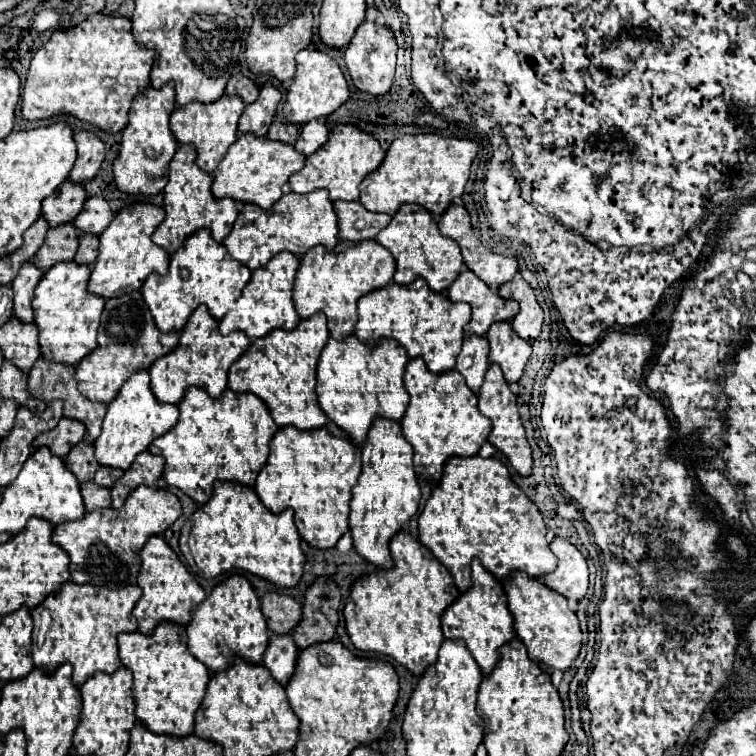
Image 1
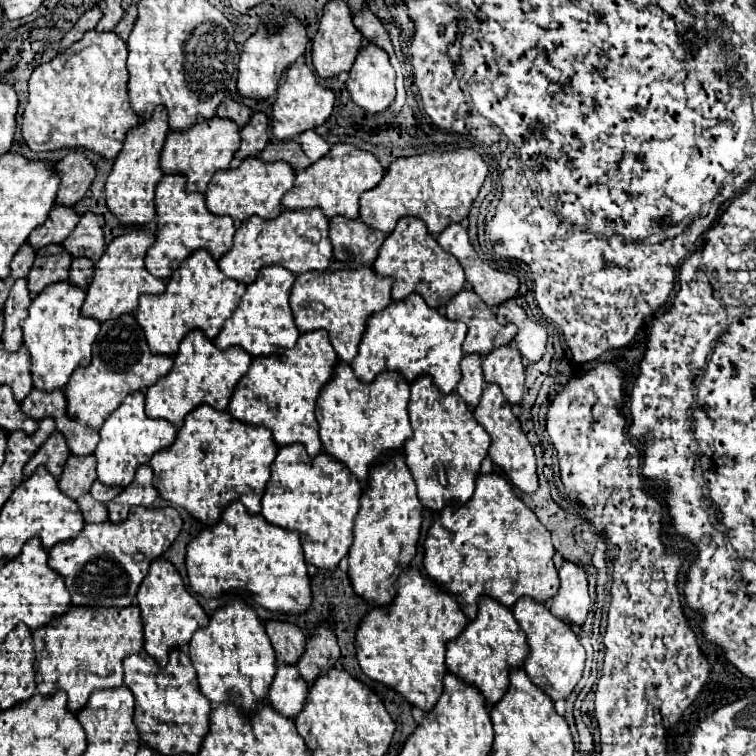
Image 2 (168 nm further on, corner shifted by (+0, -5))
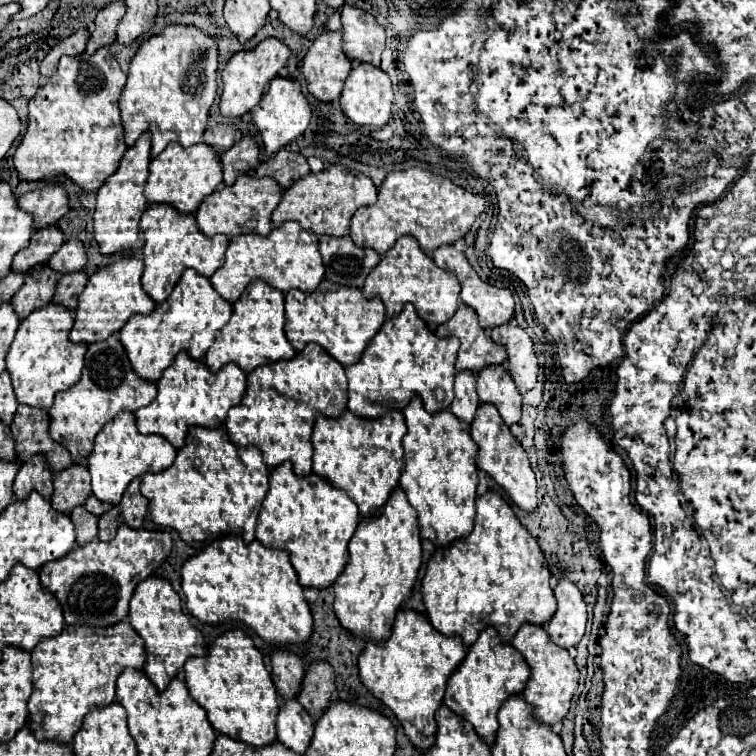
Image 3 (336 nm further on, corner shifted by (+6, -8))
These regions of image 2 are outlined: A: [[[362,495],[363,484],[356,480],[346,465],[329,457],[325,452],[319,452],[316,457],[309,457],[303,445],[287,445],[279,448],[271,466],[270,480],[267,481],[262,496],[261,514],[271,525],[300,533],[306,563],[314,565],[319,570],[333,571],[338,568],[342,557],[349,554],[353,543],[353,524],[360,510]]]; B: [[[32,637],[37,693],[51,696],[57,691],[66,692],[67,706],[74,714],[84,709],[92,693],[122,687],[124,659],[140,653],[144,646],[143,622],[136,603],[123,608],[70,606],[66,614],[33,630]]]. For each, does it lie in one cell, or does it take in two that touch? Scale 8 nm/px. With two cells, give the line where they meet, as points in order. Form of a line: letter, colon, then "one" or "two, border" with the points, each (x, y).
A: one
B: one

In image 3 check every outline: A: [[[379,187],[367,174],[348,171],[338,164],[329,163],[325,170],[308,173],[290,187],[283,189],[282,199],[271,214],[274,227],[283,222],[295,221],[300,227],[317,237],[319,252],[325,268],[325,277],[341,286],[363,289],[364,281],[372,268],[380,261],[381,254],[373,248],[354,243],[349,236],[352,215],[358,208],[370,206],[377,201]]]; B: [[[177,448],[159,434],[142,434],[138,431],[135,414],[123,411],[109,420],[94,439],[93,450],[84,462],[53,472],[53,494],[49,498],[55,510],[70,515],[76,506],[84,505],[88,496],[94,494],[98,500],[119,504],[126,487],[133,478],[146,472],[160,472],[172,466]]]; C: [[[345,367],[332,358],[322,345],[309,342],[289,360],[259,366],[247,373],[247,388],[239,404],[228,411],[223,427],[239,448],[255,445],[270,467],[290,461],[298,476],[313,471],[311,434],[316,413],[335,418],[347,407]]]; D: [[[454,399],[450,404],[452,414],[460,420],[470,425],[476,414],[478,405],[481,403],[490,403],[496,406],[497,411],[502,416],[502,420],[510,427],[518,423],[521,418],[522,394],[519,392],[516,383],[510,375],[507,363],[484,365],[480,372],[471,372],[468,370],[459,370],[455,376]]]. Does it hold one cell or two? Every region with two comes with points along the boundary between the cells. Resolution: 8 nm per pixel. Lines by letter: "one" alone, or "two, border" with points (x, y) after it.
A: two, border (348, 235), (322, 234), (317, 237)
B: two, border (85, 462), (90, 476), (91, 493)
C: one
D: two, border (477, 373), (476, 393), (481, 402)

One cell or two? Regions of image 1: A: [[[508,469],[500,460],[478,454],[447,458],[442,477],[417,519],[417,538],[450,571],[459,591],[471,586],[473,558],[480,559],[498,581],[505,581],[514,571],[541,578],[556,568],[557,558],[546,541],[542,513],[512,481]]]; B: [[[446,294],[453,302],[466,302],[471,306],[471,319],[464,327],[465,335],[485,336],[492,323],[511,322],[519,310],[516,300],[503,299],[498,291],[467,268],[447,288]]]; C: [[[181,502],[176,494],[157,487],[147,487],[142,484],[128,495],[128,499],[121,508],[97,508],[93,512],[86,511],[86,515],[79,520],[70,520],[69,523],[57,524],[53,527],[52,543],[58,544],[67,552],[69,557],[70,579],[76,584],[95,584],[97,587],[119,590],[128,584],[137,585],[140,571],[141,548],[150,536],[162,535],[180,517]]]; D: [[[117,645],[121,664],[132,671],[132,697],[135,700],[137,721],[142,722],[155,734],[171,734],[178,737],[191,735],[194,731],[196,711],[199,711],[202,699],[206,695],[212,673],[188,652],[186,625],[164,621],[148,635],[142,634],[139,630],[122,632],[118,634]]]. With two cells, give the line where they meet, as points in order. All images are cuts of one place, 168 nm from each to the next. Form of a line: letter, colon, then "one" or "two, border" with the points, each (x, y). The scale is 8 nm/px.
A: one
B: one
C: one
D: one

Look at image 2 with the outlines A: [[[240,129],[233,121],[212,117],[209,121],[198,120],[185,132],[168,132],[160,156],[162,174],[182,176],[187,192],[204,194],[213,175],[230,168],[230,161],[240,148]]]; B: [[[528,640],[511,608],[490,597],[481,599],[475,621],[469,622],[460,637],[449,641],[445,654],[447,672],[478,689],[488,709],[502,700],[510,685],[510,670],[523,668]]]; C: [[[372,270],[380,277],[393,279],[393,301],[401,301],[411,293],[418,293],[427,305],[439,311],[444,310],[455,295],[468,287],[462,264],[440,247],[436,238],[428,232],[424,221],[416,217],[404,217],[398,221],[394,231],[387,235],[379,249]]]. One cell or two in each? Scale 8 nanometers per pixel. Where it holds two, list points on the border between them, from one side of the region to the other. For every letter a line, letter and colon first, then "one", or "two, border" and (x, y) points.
A: one
B: one
C: one

